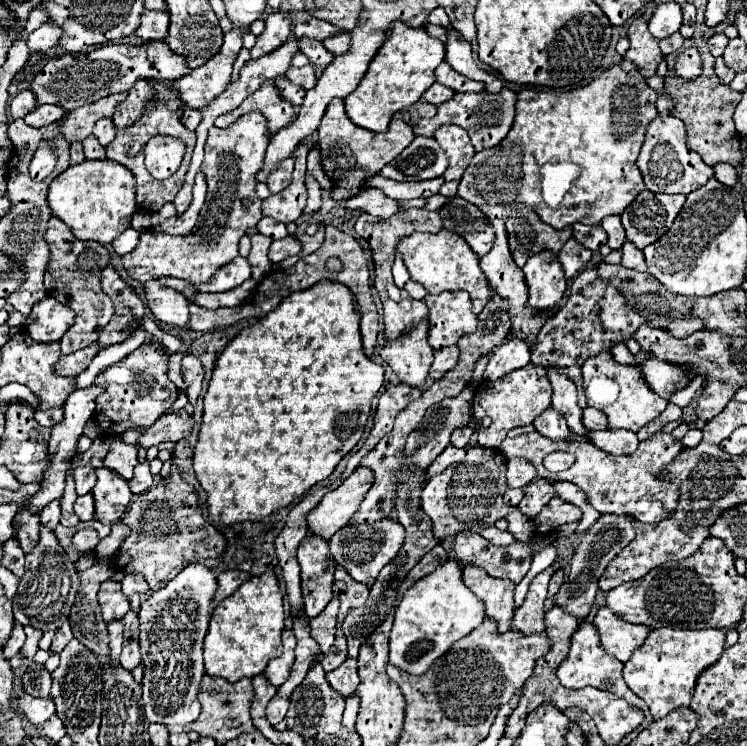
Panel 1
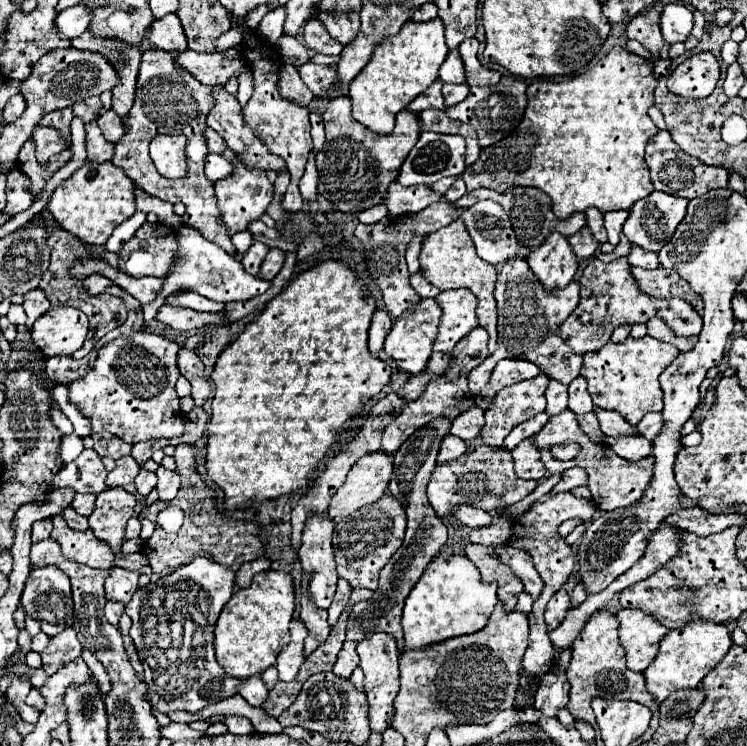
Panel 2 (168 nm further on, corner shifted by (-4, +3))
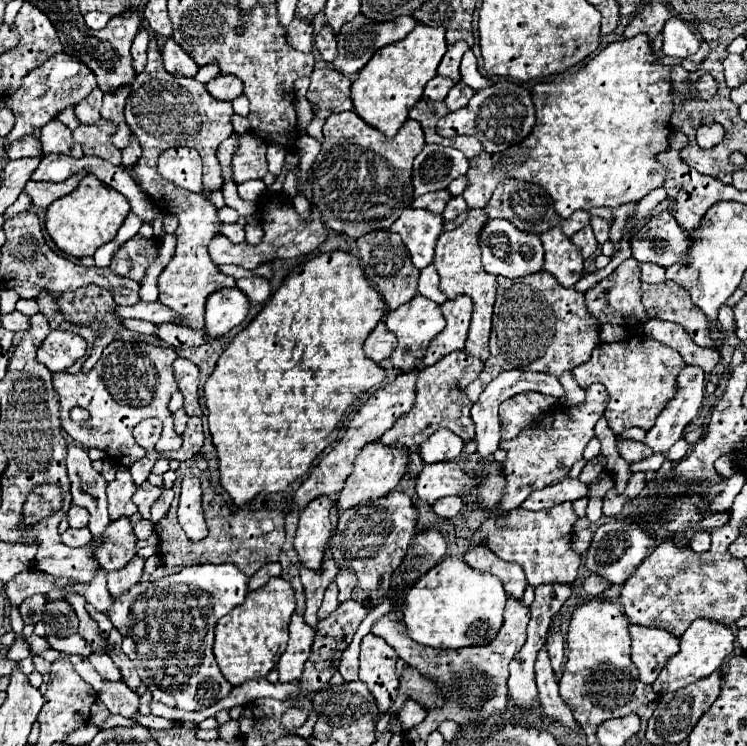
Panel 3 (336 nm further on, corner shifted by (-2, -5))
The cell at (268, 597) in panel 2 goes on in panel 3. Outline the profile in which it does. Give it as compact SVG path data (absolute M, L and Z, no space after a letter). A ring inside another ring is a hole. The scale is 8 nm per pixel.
M270 578L270 582L254 592L250 592L238 608L230 610L216 626L214 656L224 678L238 686L244 680L266 676L286 650L288 642L288 622L296 608L294 590L284 578Z

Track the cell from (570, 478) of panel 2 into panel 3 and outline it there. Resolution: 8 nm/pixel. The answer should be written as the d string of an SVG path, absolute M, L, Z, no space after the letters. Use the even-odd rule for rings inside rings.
M598 454L596 458L592 458L592 460L584 466L584 470L580 472L578 480L590 486L590 484L592 484L592 480L594 480L594 478L598 478L598 476L604 472L604 468L606 468L606 456Z

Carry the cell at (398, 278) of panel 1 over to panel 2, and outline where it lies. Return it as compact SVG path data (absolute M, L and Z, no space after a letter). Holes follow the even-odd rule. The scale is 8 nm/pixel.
M416 238L408 244L408 250L406 250L406 262L408 262L408 272L410 274L416 274L416 270L420 270L420 264L418 264L418 254L420 254L420 244L422 240Z

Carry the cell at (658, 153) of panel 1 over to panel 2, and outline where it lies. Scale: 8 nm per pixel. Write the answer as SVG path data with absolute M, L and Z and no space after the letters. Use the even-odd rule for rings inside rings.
M660 130L656 136L646 146L646 164L650 170L650 178L654 184L654 190L674 194L674 196L684 196L688 200L702 196L704 192L712 188L722 188L728 184L728 170L718 168L718 166L708 166L700 162L698 158L692 158L690 154L684 154L676 142L672 140L672 134L668 130Z

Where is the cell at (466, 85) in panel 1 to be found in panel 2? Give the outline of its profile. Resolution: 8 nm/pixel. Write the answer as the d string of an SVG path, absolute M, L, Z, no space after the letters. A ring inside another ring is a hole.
M450 50L448 58L440 66L440 80L442 82L452 82L452 84L466 84L464 64L462 64L462 58L456 50Z

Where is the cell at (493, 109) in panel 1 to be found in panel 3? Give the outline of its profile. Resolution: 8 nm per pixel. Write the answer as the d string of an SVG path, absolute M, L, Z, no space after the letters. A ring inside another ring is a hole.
M500 80L486 90L478 90L466 108L458 112L450 112L438 120L436 132L444 138L454 138L460 134L476 136L486 152L502 152L514 144L520 144L536 124L534 104L530 90L520 86L514 80Z

